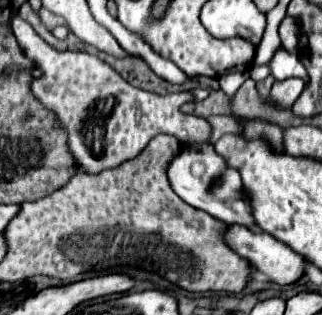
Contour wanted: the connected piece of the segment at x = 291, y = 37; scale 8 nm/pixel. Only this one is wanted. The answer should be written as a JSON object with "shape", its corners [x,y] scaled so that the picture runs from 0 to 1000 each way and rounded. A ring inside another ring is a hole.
{"shape":[[[882,54],[870,86],[863,86],[863,105],[870,105],[870,124],[876,124],[876,143],[882,156],[894,156],[901,168],[913,168],[925,156],[925,67],[913,54]]]}

